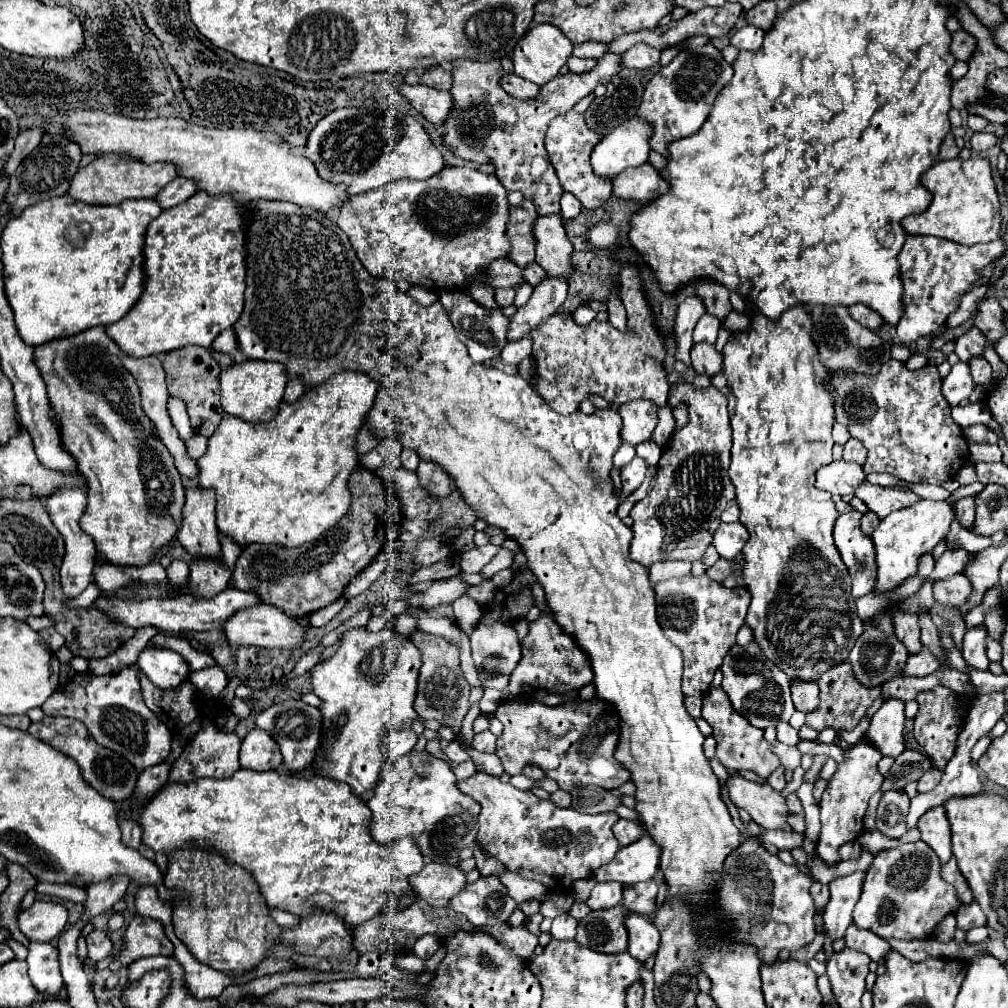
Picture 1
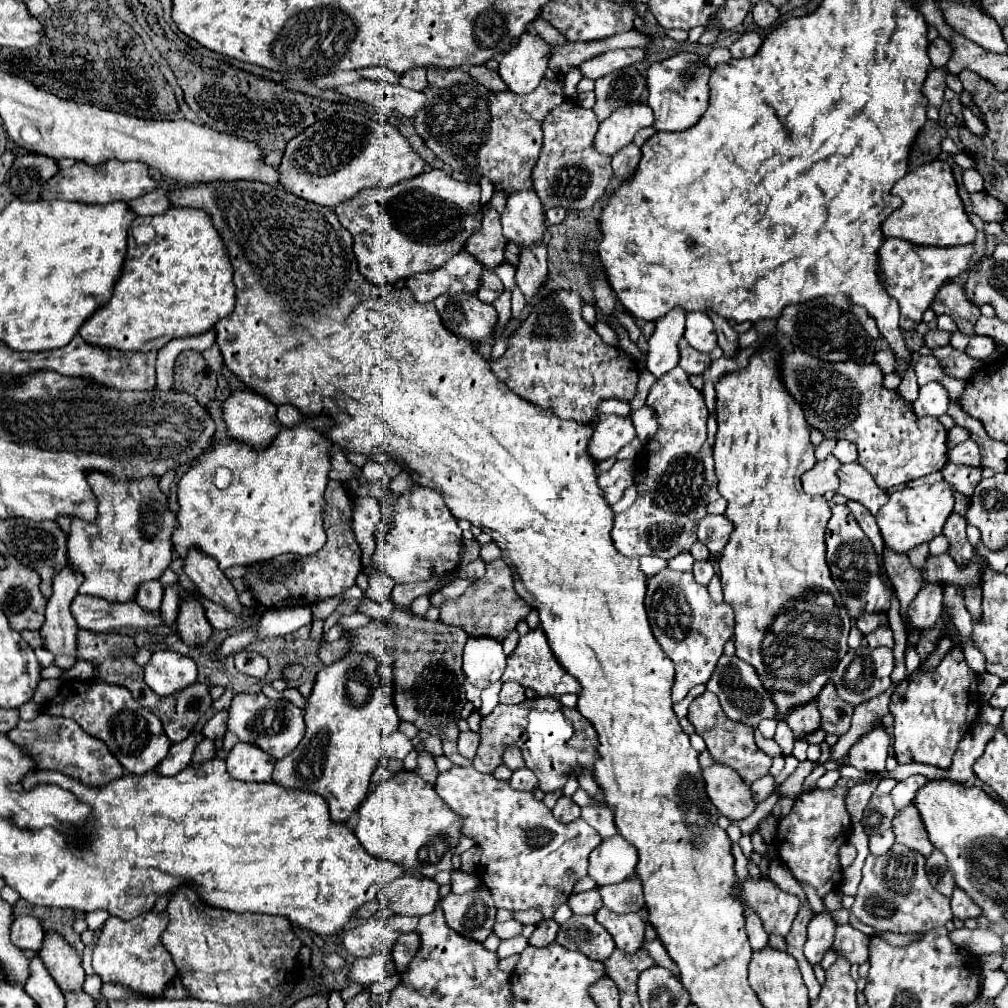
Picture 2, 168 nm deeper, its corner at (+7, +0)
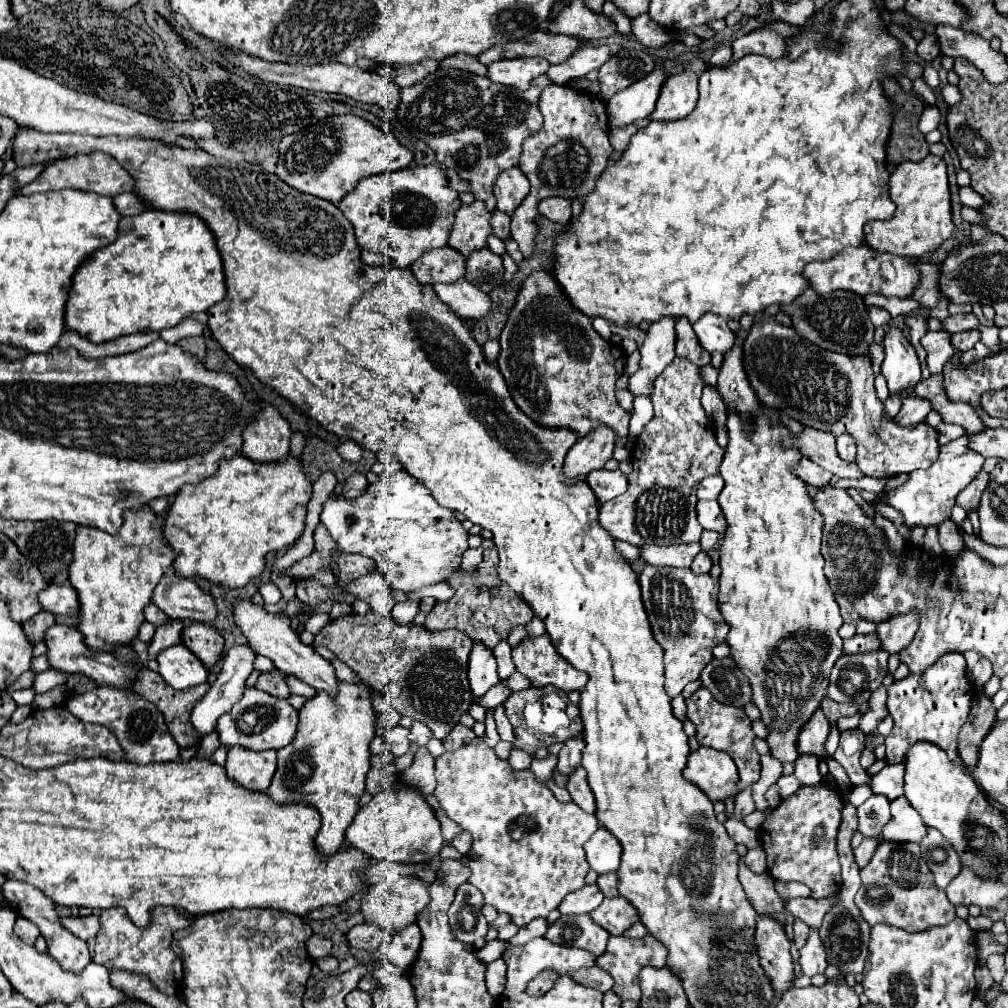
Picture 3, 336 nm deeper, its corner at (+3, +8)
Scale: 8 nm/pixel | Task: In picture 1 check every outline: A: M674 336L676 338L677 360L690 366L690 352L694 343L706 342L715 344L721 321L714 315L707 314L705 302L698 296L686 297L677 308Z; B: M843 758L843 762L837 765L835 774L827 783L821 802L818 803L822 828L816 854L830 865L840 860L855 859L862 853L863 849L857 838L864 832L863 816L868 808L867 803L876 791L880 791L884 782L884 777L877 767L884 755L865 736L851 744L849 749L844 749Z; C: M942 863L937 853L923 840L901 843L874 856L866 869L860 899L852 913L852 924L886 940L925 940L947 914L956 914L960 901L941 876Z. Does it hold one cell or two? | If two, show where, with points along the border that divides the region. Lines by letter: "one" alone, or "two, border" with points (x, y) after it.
A: two, border (706, 314), (694, 325), (691, 333), (693, 343)
B: two, border (856, 840), (847, 842), (837, 851), (840, 859)
C: one

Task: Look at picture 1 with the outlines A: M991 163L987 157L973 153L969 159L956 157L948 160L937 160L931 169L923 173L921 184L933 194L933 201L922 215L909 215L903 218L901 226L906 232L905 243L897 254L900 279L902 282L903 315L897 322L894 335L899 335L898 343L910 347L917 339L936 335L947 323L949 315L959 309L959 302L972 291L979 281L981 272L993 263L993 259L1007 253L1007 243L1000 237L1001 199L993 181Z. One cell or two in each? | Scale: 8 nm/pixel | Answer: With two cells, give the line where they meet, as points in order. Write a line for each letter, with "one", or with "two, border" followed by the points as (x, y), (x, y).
A: two, border (906, 234), (932, 235), (966, 245), (1000, 238)

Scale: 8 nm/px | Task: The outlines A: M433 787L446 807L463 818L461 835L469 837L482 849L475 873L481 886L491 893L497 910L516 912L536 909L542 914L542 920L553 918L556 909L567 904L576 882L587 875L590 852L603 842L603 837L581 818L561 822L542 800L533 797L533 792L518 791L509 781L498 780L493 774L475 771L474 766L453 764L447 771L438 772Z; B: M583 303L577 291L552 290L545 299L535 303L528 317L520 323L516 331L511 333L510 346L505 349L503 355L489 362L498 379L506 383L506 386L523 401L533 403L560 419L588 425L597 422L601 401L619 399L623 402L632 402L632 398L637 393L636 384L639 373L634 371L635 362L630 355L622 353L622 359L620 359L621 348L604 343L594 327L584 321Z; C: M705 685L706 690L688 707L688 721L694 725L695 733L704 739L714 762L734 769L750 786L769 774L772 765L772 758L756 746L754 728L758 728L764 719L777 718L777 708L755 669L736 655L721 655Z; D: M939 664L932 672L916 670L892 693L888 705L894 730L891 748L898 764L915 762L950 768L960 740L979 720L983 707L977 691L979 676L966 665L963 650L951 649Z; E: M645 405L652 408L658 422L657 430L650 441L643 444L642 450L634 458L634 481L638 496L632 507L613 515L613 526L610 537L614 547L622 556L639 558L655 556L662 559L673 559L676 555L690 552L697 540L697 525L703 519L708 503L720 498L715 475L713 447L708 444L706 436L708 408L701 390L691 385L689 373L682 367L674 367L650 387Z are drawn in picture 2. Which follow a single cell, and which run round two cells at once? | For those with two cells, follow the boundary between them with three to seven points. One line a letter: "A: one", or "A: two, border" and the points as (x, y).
A: one
B: one
C: two, border (706, 690), (717, 698), (721, 709), (730, 718), (753, 728)
D: one
E: one

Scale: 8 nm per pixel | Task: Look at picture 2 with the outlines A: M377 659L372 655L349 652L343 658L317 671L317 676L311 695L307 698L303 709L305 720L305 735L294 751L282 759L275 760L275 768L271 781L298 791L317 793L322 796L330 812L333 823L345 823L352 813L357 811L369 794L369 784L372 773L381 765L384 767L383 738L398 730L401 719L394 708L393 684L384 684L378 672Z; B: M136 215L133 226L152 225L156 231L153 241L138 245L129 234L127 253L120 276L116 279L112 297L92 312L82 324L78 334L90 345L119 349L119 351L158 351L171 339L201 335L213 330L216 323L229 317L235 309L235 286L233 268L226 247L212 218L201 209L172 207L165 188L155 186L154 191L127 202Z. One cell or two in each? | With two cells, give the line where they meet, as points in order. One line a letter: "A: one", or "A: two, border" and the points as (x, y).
A: one
B: two, border (170, 205), (160, 214), (137, 216)

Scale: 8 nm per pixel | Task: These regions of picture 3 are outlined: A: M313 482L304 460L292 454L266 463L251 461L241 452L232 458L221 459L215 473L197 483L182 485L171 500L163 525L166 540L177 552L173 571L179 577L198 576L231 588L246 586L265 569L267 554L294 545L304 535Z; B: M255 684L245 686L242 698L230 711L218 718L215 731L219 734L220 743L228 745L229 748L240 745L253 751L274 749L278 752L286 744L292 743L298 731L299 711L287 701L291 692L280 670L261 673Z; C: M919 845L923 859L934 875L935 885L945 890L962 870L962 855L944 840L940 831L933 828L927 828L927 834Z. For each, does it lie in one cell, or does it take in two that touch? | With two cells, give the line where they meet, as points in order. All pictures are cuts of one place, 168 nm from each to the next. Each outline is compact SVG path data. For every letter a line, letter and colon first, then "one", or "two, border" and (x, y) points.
A: one
B: two, border (254, 686), (266, 693), (286, 698)
C: one

